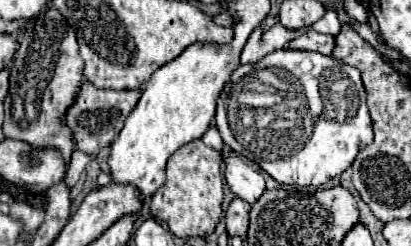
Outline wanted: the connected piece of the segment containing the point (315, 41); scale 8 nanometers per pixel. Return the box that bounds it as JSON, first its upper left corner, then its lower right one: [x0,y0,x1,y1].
[287,31,335,55]

